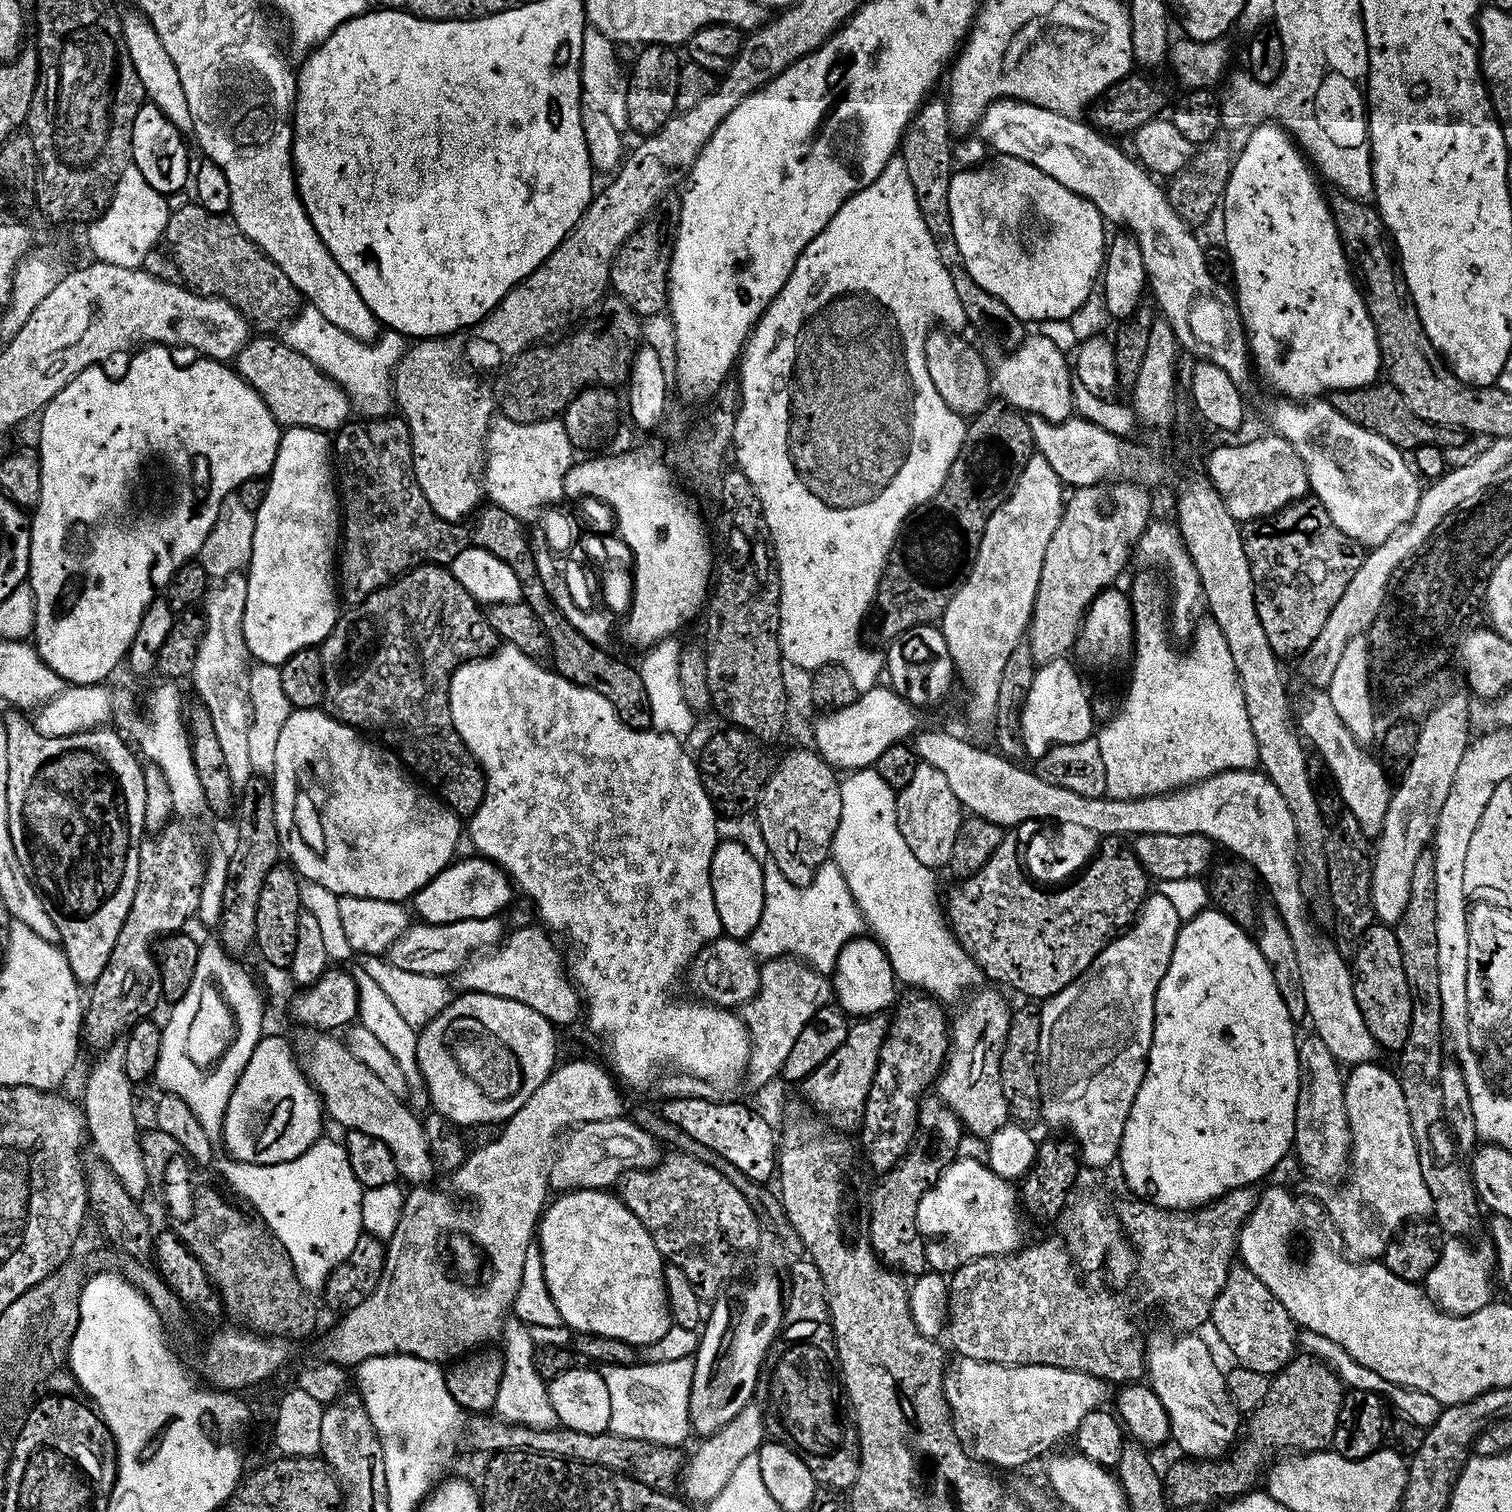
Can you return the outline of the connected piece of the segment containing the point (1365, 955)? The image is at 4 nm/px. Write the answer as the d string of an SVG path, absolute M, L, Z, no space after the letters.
M1373 922L1364 932L1362 943L1356 950L1354 979L1358 1010L1362 1010L1362 1018L1381 1049L1398 1050L1406 1042L1406 1034L1410 1030L1412 1003L1410 986L1406 986L1406 974L1402 970L1402 953L1398 951L1395 931L1389 925Z

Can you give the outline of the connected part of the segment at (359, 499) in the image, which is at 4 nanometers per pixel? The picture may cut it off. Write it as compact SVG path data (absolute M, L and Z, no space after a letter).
M389 414L375 418L352 418L349 419L347 424L343 424L335 433L334 472L338 477L338 500L342 505L342 547L338 552L338 588L342 593L343 599L344 596L348 599L347 603L349 605L360 604L363 600L368 599L370 594L374 594L378 588L384 588L392 583L393 580L399 580L405 572L415 568L418 564L451 565L452 559L454 559L462 549L469 547L470 540L468 540L468 532L464 529L464 526L451 520L438 518L438 514L434 514L430 502L426 502L426 498L420 493L418 487L418 472L417 469L416 472L412 469L412 459L414 459L412 434L408 430L408 423L399 415Z

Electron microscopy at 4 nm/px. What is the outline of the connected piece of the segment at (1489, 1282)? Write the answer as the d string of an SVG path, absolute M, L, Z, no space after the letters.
M1449 1237L1441 1245L1436 1262L1424 1281L1427 1295L1445 1312L1454 1316L1476 1313L1493 1303L1496 1287L1496 1250L1491 1241L1484 1240L1476 1248L1470 1248L1461 1237Z

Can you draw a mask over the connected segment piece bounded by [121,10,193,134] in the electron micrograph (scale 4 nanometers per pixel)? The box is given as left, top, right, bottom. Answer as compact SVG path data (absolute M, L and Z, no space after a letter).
M138 10L124 12L121 15L123 26L123 36L125 38L130 58L134 63L134 70L138 73L138 78L142 81L145 97L158 109L166 114L166 118L174 123L176 129L185 134L190 134L193 130L193 116L187 105L186 94L183 93L182 82L179 81L178 70L174 67L174 62L170 59L170 54L166 51L166 46L162 45L162 40L158 38L157 31L149 24L149 20Z

